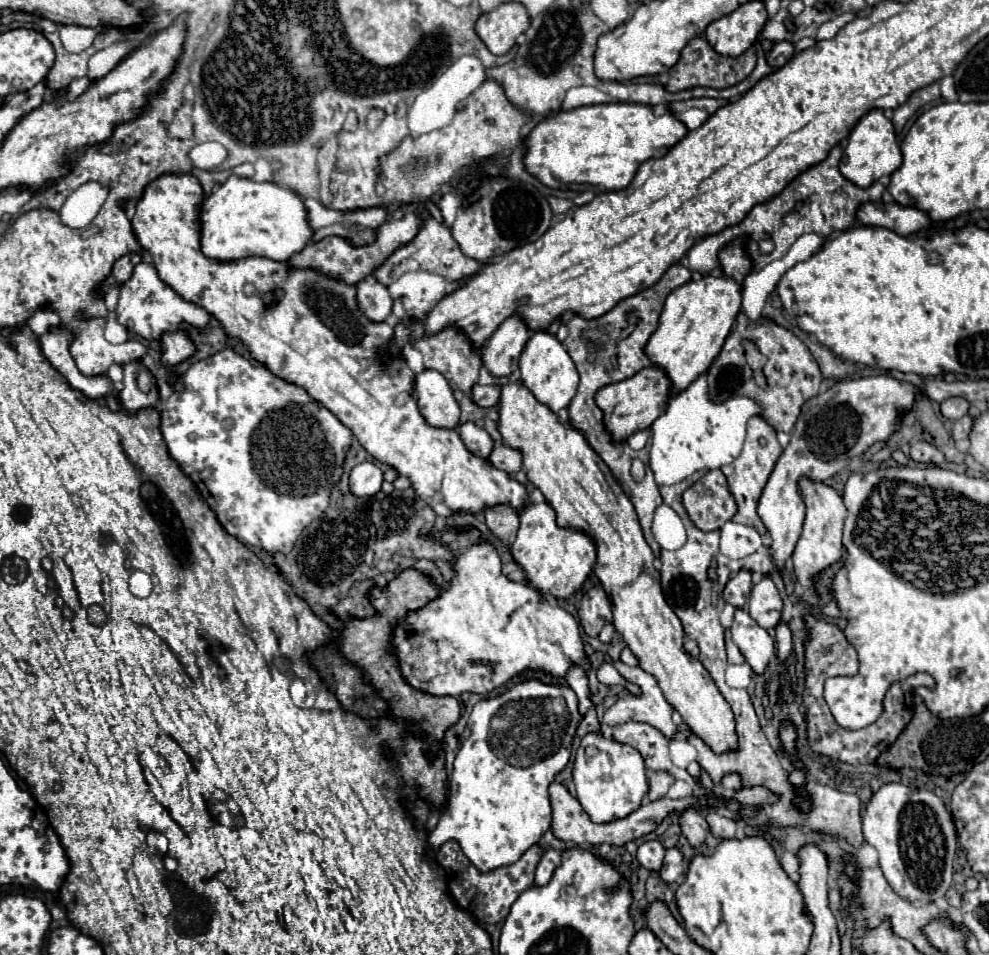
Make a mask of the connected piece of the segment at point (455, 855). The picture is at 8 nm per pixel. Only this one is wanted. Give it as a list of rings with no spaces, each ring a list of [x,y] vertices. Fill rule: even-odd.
[[[455,841],[443,843],[435,855],[435,859],[439,861],[439,865],[443,869],[451,869],[447,871],[449,877],[449,891],[451,897],[459,903],[459,907],[471,911],[471,915],[477,921],[483,923],[499,923],[507,917],[509,907],[515,903],[515,899],[529,887],[533,885],[533,875],[535,875],[535,867],[537,867],[537,859],[541,857],[543,849],[539,845],[531,847],[531,851],[527,851],[517,863],[507,865],[507,867],[499,867],[495,871],[483,873],[483,871],[475,871],[475,867],[471,865],[471,861],[461,853],[459,845]]]

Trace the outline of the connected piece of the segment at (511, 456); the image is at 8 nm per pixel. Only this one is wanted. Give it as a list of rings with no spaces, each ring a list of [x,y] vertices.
[[[501,445],[501,447],[495,447],[493,453],[489,455],[489,463],[497,469],[503,469],[511,475],[515,475],[517,471],[521,471],[521,465],[523,465],[523,457],[517,449],[509,447],[509,445]]]

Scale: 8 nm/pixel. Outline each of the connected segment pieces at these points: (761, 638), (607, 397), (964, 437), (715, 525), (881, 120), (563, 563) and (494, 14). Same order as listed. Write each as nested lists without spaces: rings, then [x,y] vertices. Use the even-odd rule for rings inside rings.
[[[735,609],[731,635],[733,643],[741,649],[751,669],[755,673],[763,673],[769,659],[775,655],[775,643],[771,635],[763,627],[759,627],[745,609]]]
[[[645,367],[637,375],[623,379],[619,383],[611,383],[597,391],[595,395],[597,405],[605,413],[605,427],[613,433],[615,441],[623,441],[635,431],[649,429],[653,421],[665,413],[669,401],[671,401],[671,381],[667,373],[661,367]]]
[[[965,415],[963,419],[957,419],[953,421],[953,429],[951,429],[951,435],[955,439],[955,445],[959,451],[967,451],[969,447],[969,431],[971,431],[971,425],[973,425],[973,417]]]
[[[721,469],[707,471],[693,483],[683,493],[683,505],[701,531],[719,531],[737,513],[737,503]]]
[[[871,109],[867,115],[863,115],[853,131],[847,137],[847,147],[845,147],[845,157],[839,163],[839,169],[845,179],[855,183],[857,187],[869,187],[881,177],[889,177],[895,173],[903,163],[901,149],[895,139],[895,129],[891,119],[887,119],[883,109]]]
[[[531,503],[521,511],[521,525],[517,531],[517,539],[511,545],[513,559],[525,569],[531,587],[539,591],[549,591],[557,599],[571,597],[589,577],[595,561],[597,547],[589,533],[559,527],[557,513],[549,503]]]
[[[507,1],[501,3],[497,9],[483,13],[477,23],[477,35],[495,55],[505,55],[517,41],[521,33],[527,31],[531,25],[531,17],[523,3]]]

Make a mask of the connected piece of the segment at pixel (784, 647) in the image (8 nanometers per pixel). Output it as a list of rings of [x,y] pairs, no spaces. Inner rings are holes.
[[[779,621],[777,627],[775,627],[775,639],[777,639],[777,657],[783,661],[787,659],[789,651],[791,651],[791,629],[789,629],[789,623],[785,621]]]

